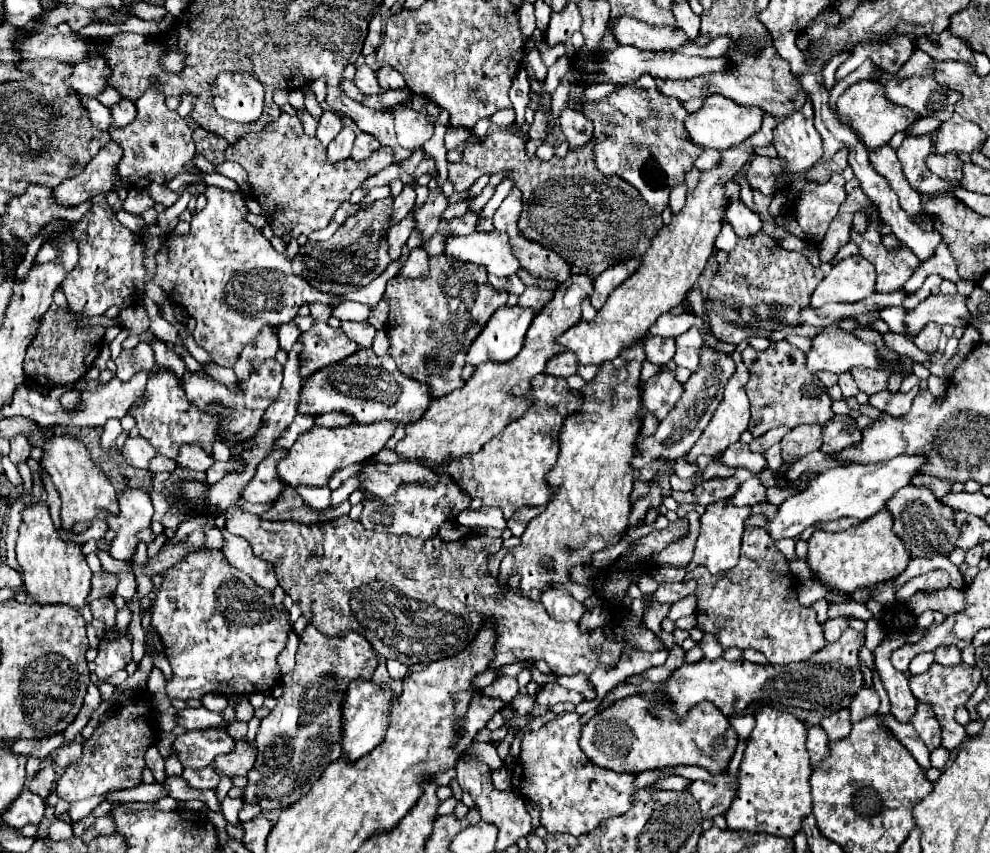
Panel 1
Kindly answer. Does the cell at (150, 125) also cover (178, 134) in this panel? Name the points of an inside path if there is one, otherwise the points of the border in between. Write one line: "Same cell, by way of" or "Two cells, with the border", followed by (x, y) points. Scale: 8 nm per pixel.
Same cell, by way of (165, 141)

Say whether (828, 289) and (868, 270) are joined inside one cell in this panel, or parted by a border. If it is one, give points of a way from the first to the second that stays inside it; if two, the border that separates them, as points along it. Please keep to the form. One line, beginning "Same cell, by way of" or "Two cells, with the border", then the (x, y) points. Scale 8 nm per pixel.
Same cell, by way of (848, 285)

